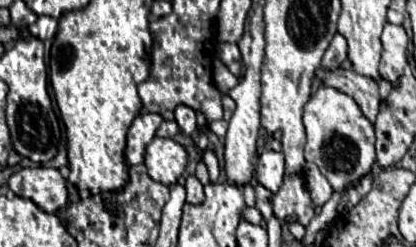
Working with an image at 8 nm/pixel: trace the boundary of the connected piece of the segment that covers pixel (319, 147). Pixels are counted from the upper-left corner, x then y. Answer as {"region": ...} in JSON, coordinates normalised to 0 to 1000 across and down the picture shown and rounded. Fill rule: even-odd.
{"region":[[[772,344],[752,385],[748,409],[733,425],[728,506],[738,538],[733,579],[733,652],[757,660],[767,692],[786,717],[800,773],[825,781],[834,773],[858,725],[892,700],[901,660],[901,538],[897,506],[877,482],[868,441],[858,441],[858,417],[844,393],[829,393],[829,377]]]}

